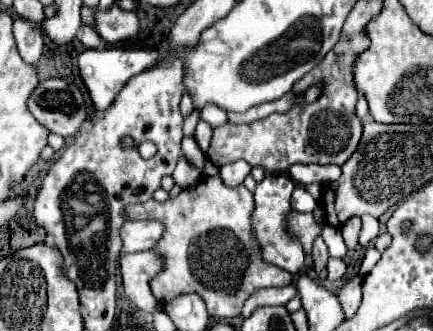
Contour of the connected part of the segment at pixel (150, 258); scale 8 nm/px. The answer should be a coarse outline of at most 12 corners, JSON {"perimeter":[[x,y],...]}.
{"perimeter":[[152,250],[120,260],[124,292],[144,312],[160,310],[150,282],[164,258]]}

